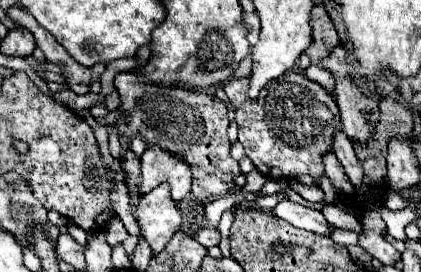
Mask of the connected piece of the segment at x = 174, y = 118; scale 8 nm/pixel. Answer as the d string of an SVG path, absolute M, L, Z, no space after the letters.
M132 71L116 73L114 85L122 99L120 107L124 109L124 123L116 123L114 127L122 137L132 139L136 131L140 131L146 145L160 145L162 149L180 155L192 169L194 201L210 201L230 193L234 187L232 177L240 175L240 165L230 157L230 141L226 135L230 121L224 103L218 103L200 91L144 83Z

